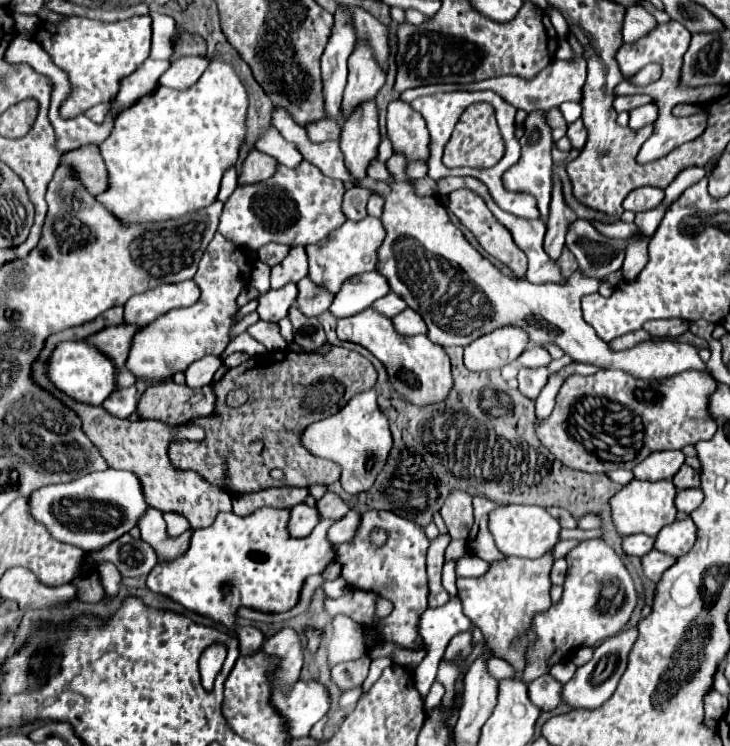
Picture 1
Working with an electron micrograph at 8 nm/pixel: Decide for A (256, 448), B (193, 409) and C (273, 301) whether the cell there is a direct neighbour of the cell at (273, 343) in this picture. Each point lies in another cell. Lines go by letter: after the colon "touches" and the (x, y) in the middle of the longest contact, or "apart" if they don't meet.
A: touches (278, 350)
B: apart
C: touches (268, 321)

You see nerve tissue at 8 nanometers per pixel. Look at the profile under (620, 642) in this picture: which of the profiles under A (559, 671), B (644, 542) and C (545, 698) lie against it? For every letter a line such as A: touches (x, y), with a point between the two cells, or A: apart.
A: touches (570, 677)
B: apart
C: touches (561, 693)

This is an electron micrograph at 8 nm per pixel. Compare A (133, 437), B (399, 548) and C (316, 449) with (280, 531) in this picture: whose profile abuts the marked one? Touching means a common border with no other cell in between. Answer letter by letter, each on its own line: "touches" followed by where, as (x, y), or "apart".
A: touches (212, 521)
B: touches (333, 552)
C: apart

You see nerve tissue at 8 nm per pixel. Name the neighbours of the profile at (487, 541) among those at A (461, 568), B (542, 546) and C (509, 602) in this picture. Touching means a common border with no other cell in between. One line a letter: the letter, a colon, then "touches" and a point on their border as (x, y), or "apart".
A: touches (477, 556)
B: touches (490, 531)
C: touches (496, 559)

